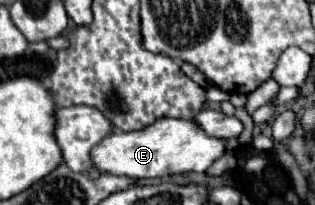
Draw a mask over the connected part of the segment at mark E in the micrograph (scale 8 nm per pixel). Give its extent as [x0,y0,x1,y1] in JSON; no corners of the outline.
[93,117,225,179]

